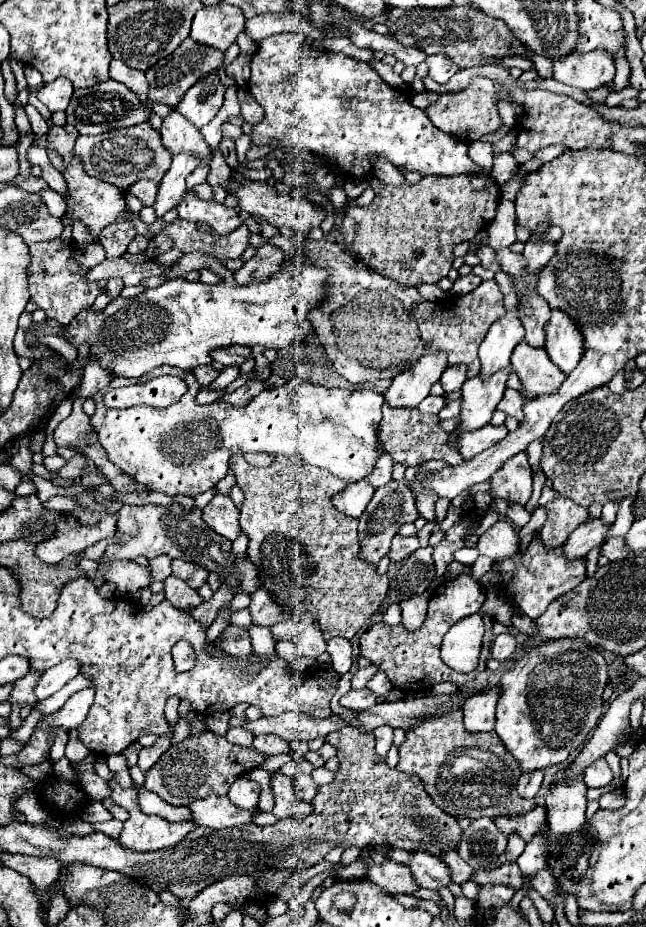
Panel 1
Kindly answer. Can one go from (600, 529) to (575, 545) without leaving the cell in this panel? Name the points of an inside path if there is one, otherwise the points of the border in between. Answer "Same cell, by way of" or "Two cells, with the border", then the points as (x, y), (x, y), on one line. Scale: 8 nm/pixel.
Same cell, by way of (587, 537)

